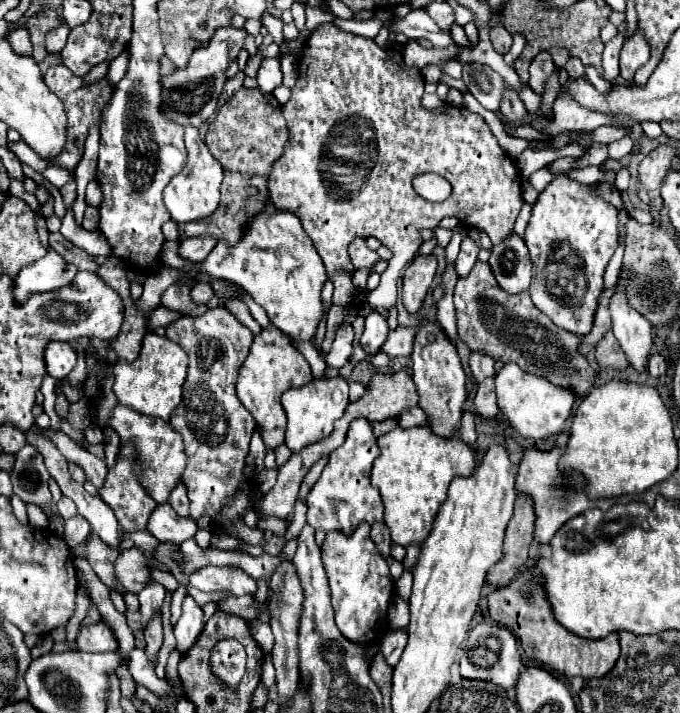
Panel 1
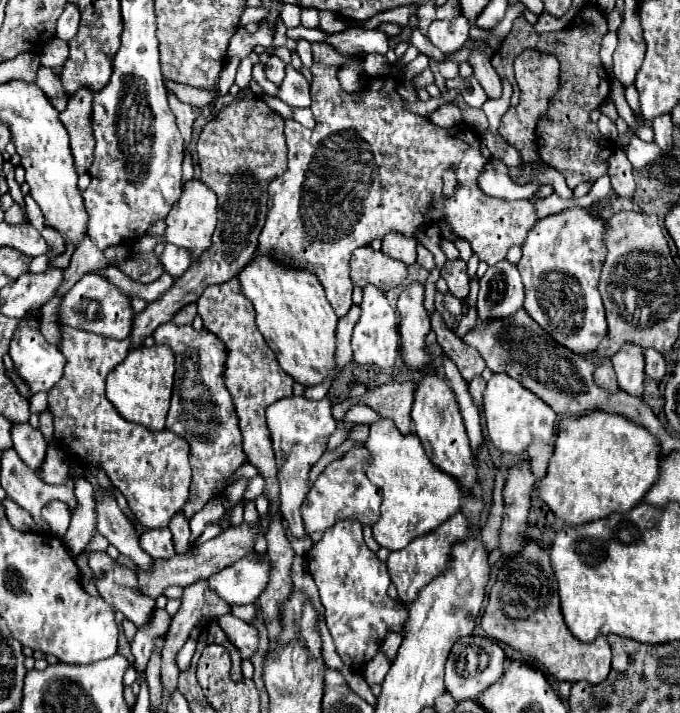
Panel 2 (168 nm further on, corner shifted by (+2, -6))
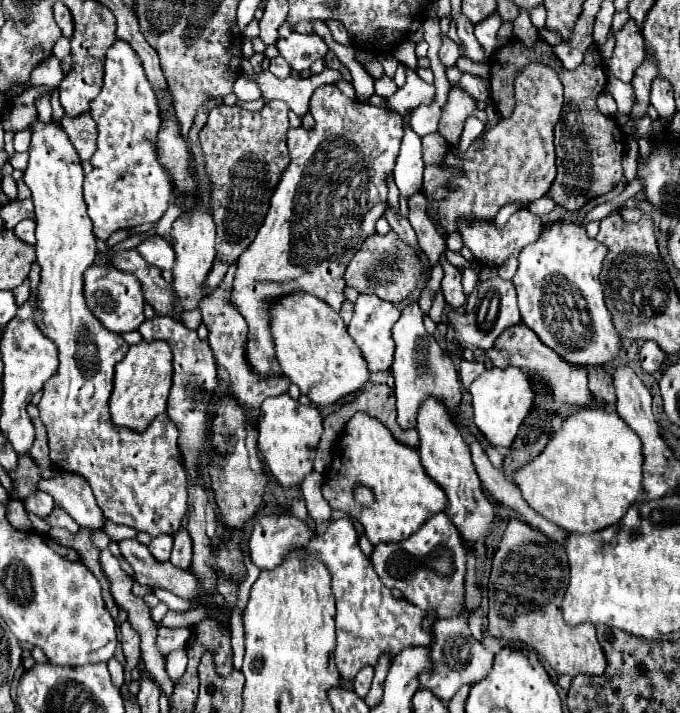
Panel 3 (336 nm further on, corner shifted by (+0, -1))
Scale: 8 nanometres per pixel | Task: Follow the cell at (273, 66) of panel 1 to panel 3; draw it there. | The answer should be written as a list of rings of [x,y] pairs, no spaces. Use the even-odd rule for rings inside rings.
[[[277,56],[277,58],[271,58],[271,64],[269,64],[269,70],[277,76],[277,78],[287,78],[289,74],[291,74],[291,68],[289,68],[289,64],[281,58],[281,56]]]

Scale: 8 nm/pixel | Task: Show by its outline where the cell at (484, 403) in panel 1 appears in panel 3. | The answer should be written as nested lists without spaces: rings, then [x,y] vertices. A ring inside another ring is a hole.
[[[461,360],[461,366],[459,366],[459,374],[461,374],[461,384],[465,388],[471,386],[471,382],[481,376],[485,370],[485,364],[483,362],[467,362],[467,360]]]

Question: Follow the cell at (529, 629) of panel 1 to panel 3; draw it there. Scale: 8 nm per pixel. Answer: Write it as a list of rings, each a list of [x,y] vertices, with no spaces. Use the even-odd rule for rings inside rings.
[[[517,518],[509,520],[507,530],[501,538],[501,544],[493,556],[493,570],[491,570],[489,584],[487,584],[487,596],[489,596],[487,632],[499,640],[519,640],[519,642],[527,644],[541,658],[545,658],[547,664],[557,674],[601,676],[605,672],[607,658],[605,658],[601,644],[597,642],[595,626],[589,622],[579,624],[579,626],[567,626],[567,622],[563,620],[561,600],[567,590],[567,582],[569,582],[569,566],[567,566],[567,556],[565,556],[563,544],[547,538],[543,532],[531,528],[523,520],[517,520]]]

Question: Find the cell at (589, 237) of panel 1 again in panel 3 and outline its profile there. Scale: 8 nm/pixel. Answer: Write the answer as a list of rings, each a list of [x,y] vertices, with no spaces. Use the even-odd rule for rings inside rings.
[[[553,222],[549,228],[543,228],[537,242],[525,246],[519,254],[519,270],[513,276],[513,284],[519,296],[521,320],[541,342],[571,364],[607,364],[617,356],[621,346],[599,282],[605,254],[605,246],[589,238],[585,228],[573,222]]]

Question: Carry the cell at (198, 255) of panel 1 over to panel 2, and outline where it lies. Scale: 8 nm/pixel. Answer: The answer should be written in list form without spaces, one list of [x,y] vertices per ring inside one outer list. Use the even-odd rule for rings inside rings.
[[[171,243],[165,245],[163,253],[159,255],[159,261],[161,261],[163,269],[175,279],[179,275],[183,275],[183,271],[187,271],[191,265],[191,259],[187,259],[187,251],[183,251],[181,247],[175,247]]]

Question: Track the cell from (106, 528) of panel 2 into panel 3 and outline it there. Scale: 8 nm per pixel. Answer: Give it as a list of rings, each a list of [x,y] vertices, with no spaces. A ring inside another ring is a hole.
[[[121,540],[121,554],[129,560],[135,570],[135,580],[139,584],[147,584],[153,588],[165,588],[181,598],[197,598],[201,590],[197,588],[197,580],[191,572],[181,568],[173,568],[171,562],[157,562],[149,548],[137,540]]]

